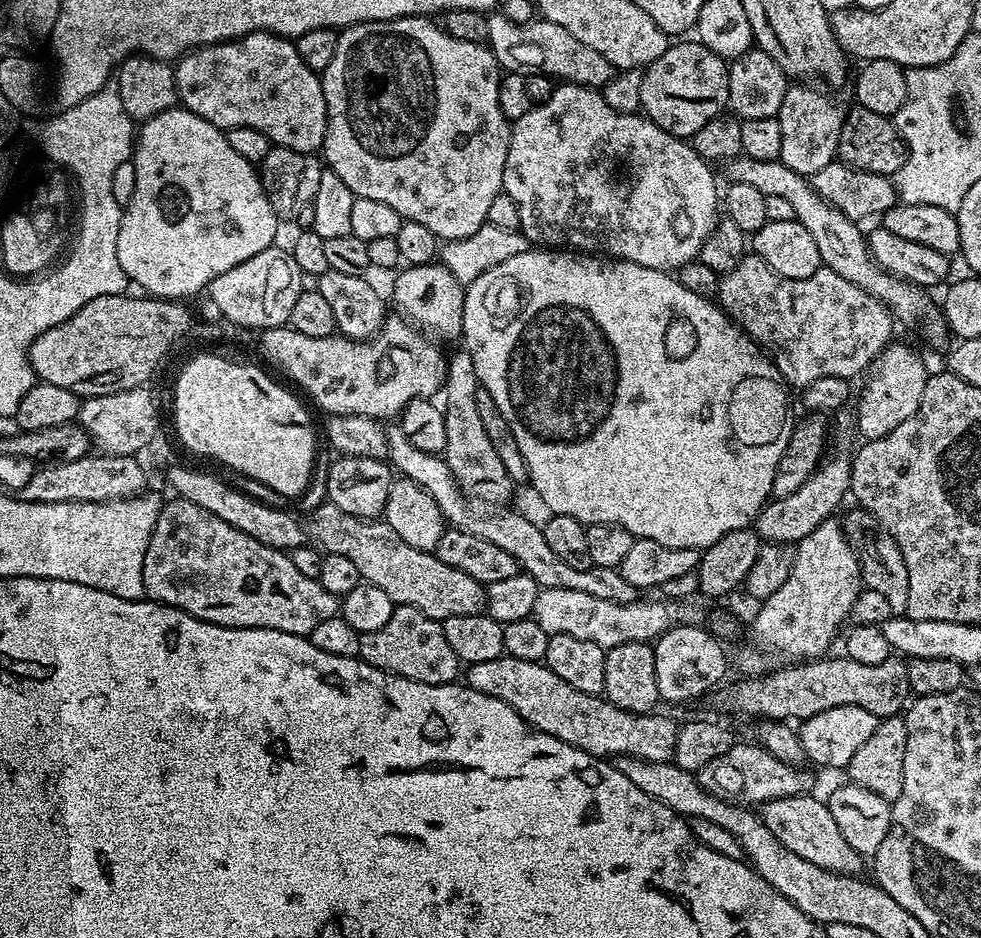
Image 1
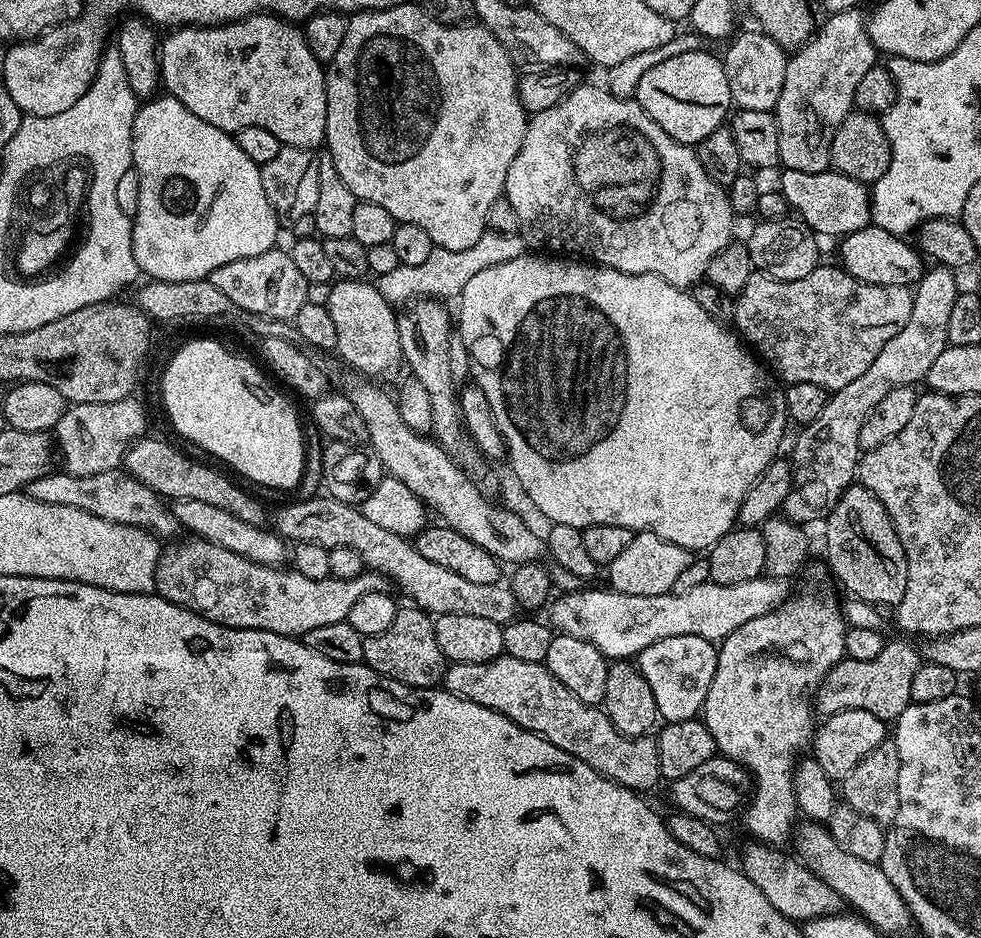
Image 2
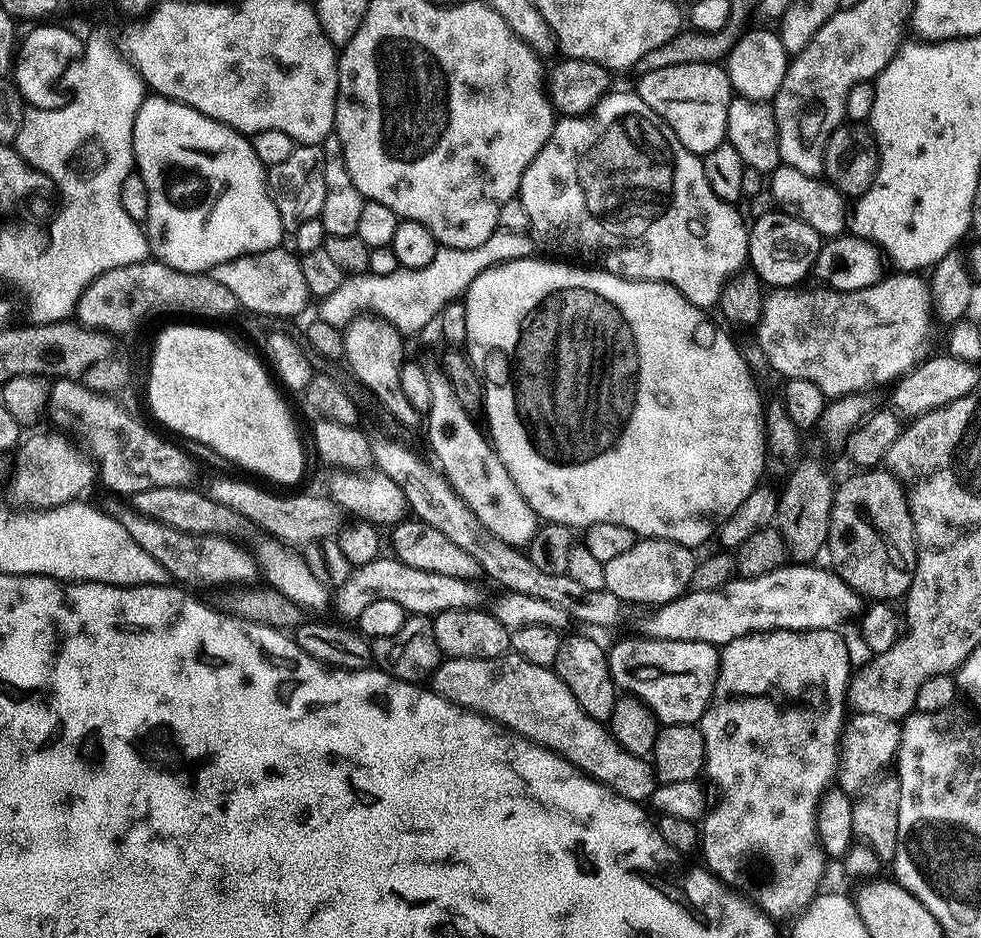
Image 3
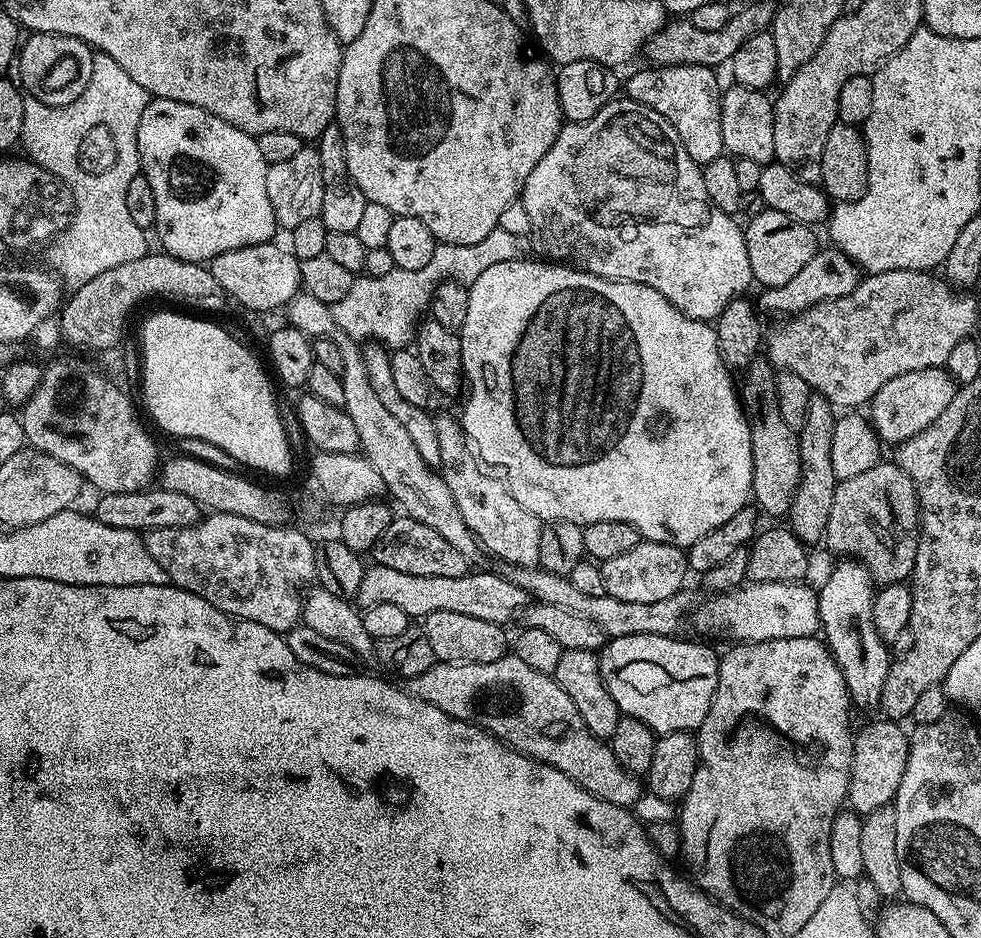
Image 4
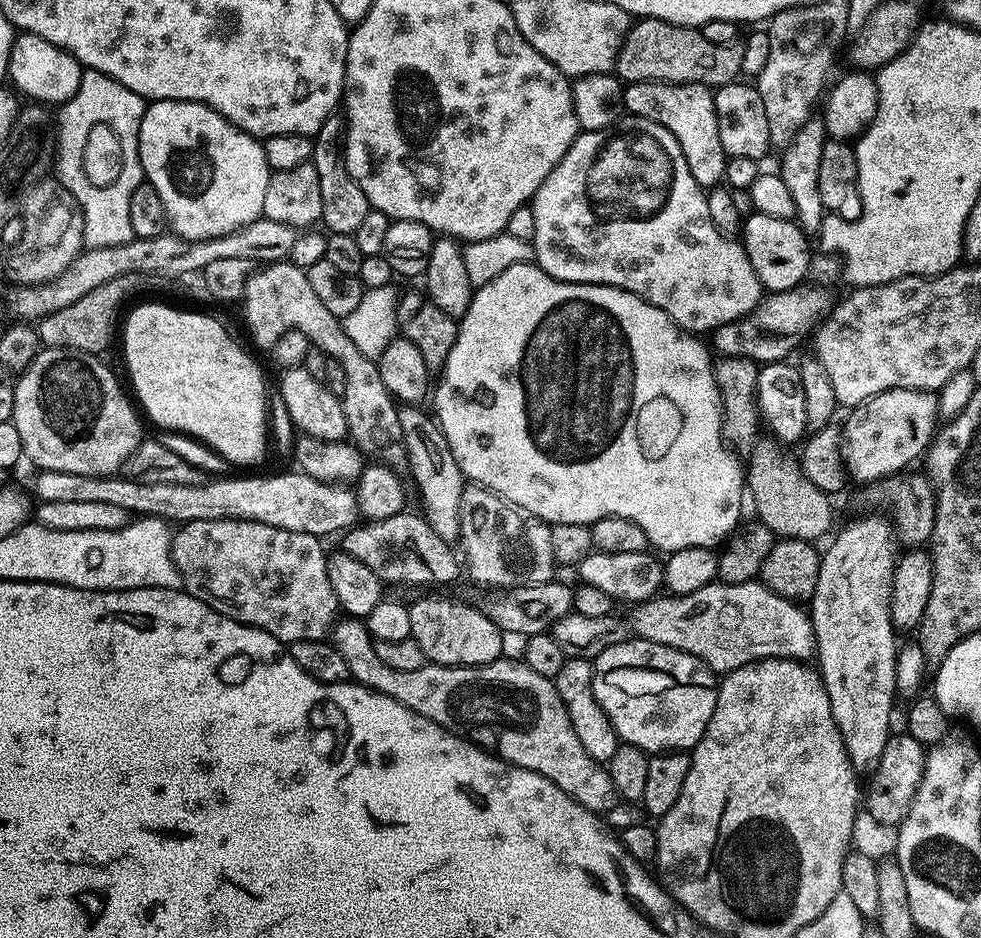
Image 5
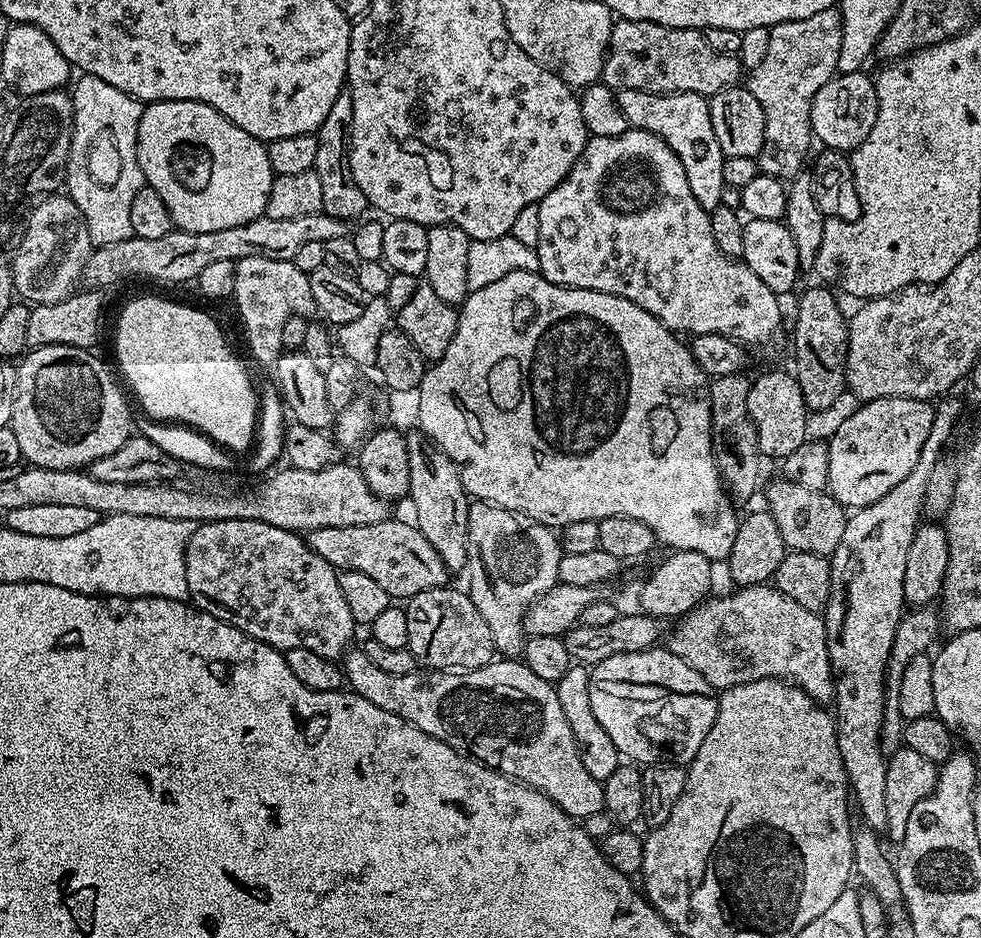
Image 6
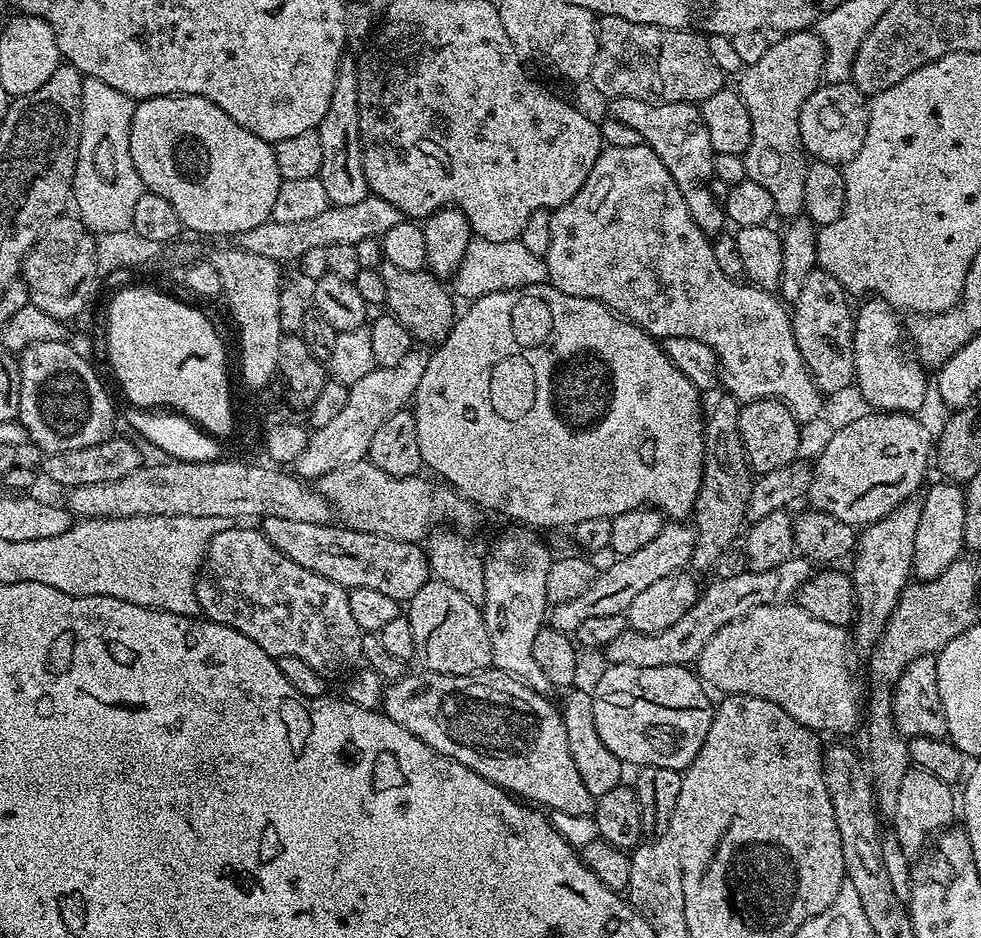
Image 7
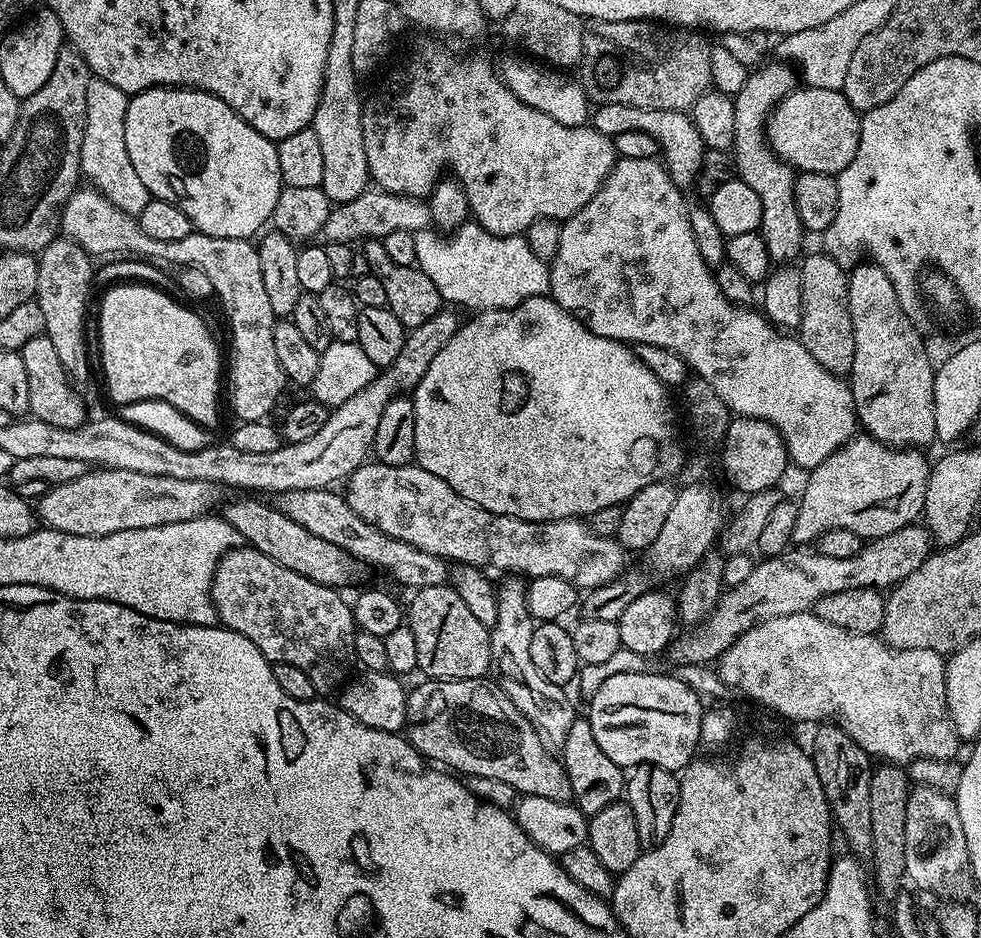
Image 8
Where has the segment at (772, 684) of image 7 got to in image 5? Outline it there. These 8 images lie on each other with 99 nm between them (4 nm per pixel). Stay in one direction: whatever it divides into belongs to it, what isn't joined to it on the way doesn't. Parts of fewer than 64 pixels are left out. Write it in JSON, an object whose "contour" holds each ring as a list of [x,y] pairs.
{"contour":[[[756,580],[741,584],[713,582],[690,594],[660,594],[653,599],[639,601],[629,608],[632,609],[628,612],[628,620],[626,618],[626,628],[633,637],[658,642],[662,646],[670,646],[674,650],[696,656],[716,674],[727,674],[747,664],[755,664],[757,660],[769,658],[805,661],[816,650],[811,615],[805,609],[803,612],[799,603],[772,592]]]}

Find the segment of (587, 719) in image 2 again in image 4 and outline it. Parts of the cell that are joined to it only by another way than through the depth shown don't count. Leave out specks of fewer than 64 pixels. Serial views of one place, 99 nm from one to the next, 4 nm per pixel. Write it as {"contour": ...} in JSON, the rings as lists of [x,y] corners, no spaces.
{"contour":[[[506,654],[498,662],[437,662],[426,674],[407,681],[406,688],[430,706],[492,733],[514,751],[562,770],[599,800],[631,809],[642,794],[641,781],[639,784],[639,779],[621,766],[605,741],[586,730],[586,722],[578,714],[578,706],[570,702],[570,694],[558,686],[555,678],[526,666],[515,654]]]}

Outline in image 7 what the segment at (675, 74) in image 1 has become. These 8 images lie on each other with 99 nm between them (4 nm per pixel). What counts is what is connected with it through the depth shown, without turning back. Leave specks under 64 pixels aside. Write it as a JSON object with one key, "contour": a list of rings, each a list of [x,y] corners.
{"contour":[[[611,98],[607,104],[607,115],[611,119],[638,130],[641,141],[652,148],[654,154],[658,154],[658,158],[662,158],[662,166],[670,170],[670,178],[674,178],[686,202],[686,210],[690,210],[690,218],[698,222],[698,230],[705,232],[709,238],[721,235],[725,231],[726,217],[721,201],[715,200],[708,189],[707,180],[713,179],[714,153],[710,142],[710,130],[706,130],[706,122],[699,107],[686,102],[651,104],[638,98]]]}

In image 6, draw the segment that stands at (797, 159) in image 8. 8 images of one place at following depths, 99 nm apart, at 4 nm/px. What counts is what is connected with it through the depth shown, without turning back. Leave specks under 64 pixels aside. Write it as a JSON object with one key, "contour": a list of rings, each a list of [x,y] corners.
{"contour":[[[863,71],[858,72],[840,72],[832,77],[830,82],[826,82],[826,86],[822,86],[822,90],[818,90],[818,94],[812,103],[810,110],[810,122],[812,123],[812,134],[817,141],[820,140],[825,149],[833,152],[842,152],[851,154],[855,152],[857,146],[862,142],[866,142],[866,134],[870,134],[870,130],[874,130],[874,122],[878,118],[878,94],[876,93],[875,79],[870,75],[864,76]]]}

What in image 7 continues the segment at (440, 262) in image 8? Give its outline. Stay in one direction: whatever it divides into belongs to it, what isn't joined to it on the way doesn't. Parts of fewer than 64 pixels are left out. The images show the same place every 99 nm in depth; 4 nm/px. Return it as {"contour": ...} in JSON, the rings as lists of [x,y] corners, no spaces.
{"contour":[[[473,238],[470,246],[466,246],[466,258],[462,258],[462,266],[458,266],[456,271],[454,292],[459,299],[461,296],[464,302],[471,302],[486,294],[542,284],[547,279],[548,265],[545,257],[530,254],[530,250],[522,246],[520,239],[510,242],[490,242]]]}

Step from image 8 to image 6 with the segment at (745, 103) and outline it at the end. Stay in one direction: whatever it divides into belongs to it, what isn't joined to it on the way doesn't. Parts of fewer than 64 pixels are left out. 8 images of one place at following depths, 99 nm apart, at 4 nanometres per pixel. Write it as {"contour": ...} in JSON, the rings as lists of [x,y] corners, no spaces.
{"contour":[[[836,8],[818,10],[818,14],[810,14],[810,18],[798,18],[790,22],[782,22],[768,29],[770,46],[766,50],[766,58],[757,68],[751,69],[746,76],[746,87],[766,114],[766,138],[762,142],[762,150],[758,157],[761,173],[765,176],[776,176],[788,182],[792,177],[805,171],[804,159],[808,156],[808,147],[814,144],[810,110],[818,90],[826,86],[838,72],[838,54],[842,50],[842,18]]]}

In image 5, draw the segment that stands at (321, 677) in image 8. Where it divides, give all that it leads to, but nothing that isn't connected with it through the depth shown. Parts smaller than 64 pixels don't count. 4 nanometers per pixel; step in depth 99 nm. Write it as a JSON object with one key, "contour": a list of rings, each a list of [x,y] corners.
{"contour":[[[195,520],[189,524],[179,525],[171,533],[170,541],[172,561],[180,575],[183,591],[188,592],[202,602],[206,602],[206,606],[210,606],[214,611],[219,612],[221,616],[229,616],[243,624],[261,628],[262,631],[269,632],[285,645],[293,644],[299,640],[323,640],[329,635],[331,624],[337,615],[335,612],[338,612],[338,605],[334,590],[330,590],[330,578],[326,578],[326,562],[328,558],[326,548],[320,545],[323,544],[321,537],[311,536],[305,532],[286,530],[278,526],[270,526],[266,522],[258,522],[257,520]]]}

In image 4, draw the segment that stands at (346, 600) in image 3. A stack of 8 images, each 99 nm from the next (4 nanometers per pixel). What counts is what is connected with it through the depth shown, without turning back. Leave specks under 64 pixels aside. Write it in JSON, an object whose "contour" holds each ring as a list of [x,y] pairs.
{"contour":[[[373,563],[365,567],[362,586],[354,600],[361,609],[390,602],[406,610],[409,618],[423,618],[438,610],[454,610],[454,614],[470,614],[470,618],[482,618],[482,622],[508,626],[515,616],[517,619],[530,597],[507,575],[499,576],[496,572],[469,570],[462,578],[438,578],[426,574],[402,574],[402,570],[390,570],[390,566]]]}

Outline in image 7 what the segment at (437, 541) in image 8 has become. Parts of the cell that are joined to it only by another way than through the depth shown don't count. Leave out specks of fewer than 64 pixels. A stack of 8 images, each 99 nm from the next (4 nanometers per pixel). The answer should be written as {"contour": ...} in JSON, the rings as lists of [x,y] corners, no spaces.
{"contour":[[[365,458],[350,462],[350,466],[338,466],[338,470],[330,470],[315,481],[314,487],[330,505],[338,520],[340,516],[341,525],[359,532],[385,536],[388,540],[405,540],[414,544],[423,541],[439,522],[447,521],[460,530],[469,530],[479,522],[481,513],[472,501],[464,499],[451,487],[435,488],[422,477],[417,474],[394,478],[384,470],[378,470],[378,466]]]}

